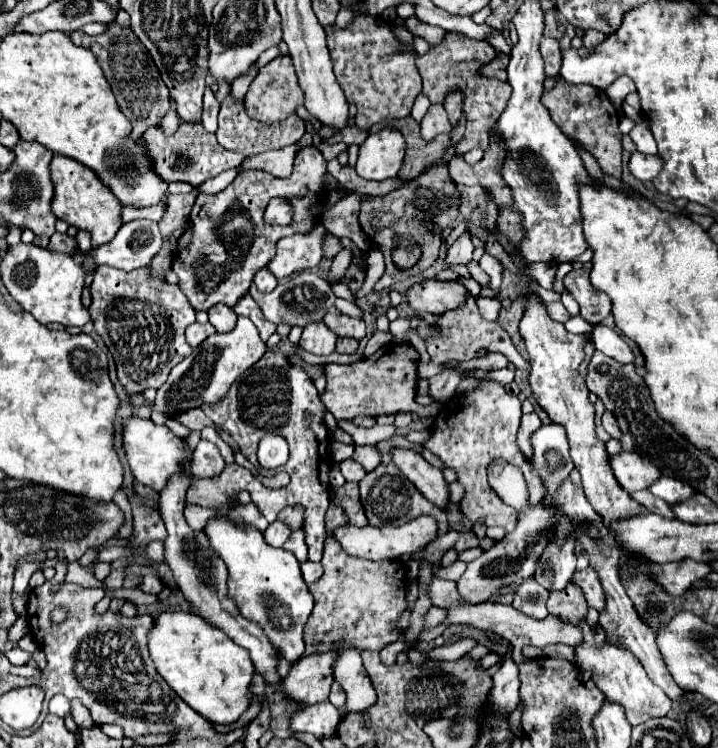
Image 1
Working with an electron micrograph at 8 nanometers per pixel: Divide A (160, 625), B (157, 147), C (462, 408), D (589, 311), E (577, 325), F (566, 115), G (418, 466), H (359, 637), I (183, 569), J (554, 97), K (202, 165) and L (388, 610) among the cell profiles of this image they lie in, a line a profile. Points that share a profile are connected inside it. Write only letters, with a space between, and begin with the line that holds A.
A
B K
C
D
E
F J
G
H L
I

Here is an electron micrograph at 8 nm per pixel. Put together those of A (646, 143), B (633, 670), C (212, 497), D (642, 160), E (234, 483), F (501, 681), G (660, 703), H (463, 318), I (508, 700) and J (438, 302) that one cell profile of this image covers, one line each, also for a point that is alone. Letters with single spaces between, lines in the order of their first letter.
A
B G
C E
D
F I
H
J

